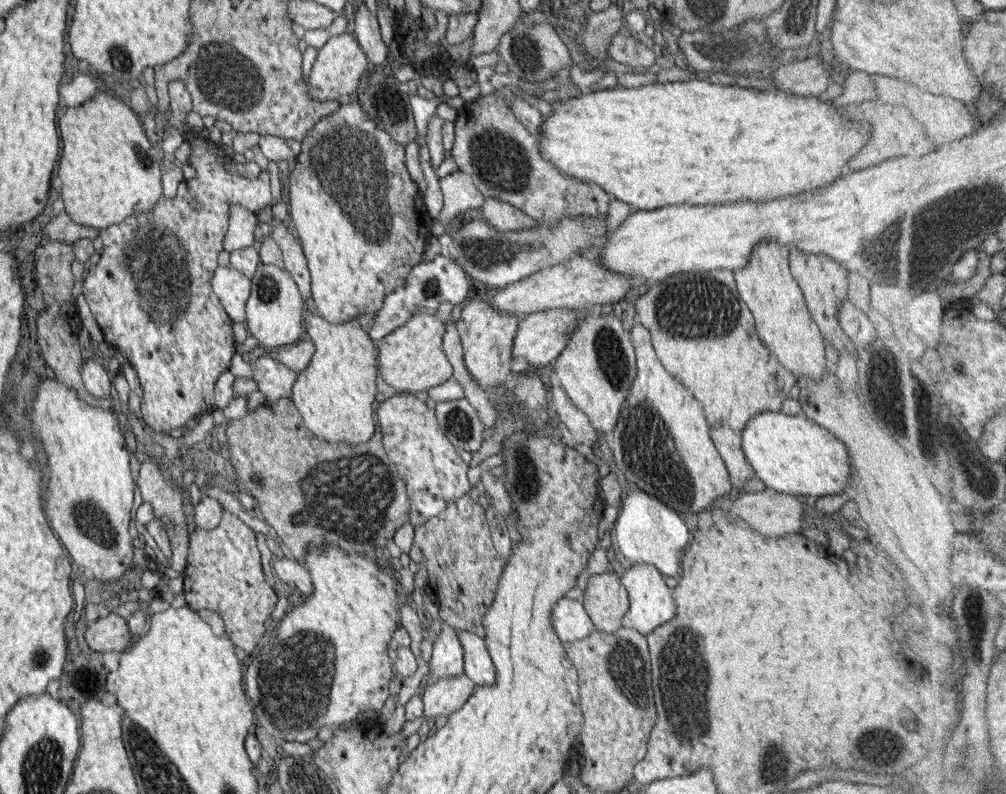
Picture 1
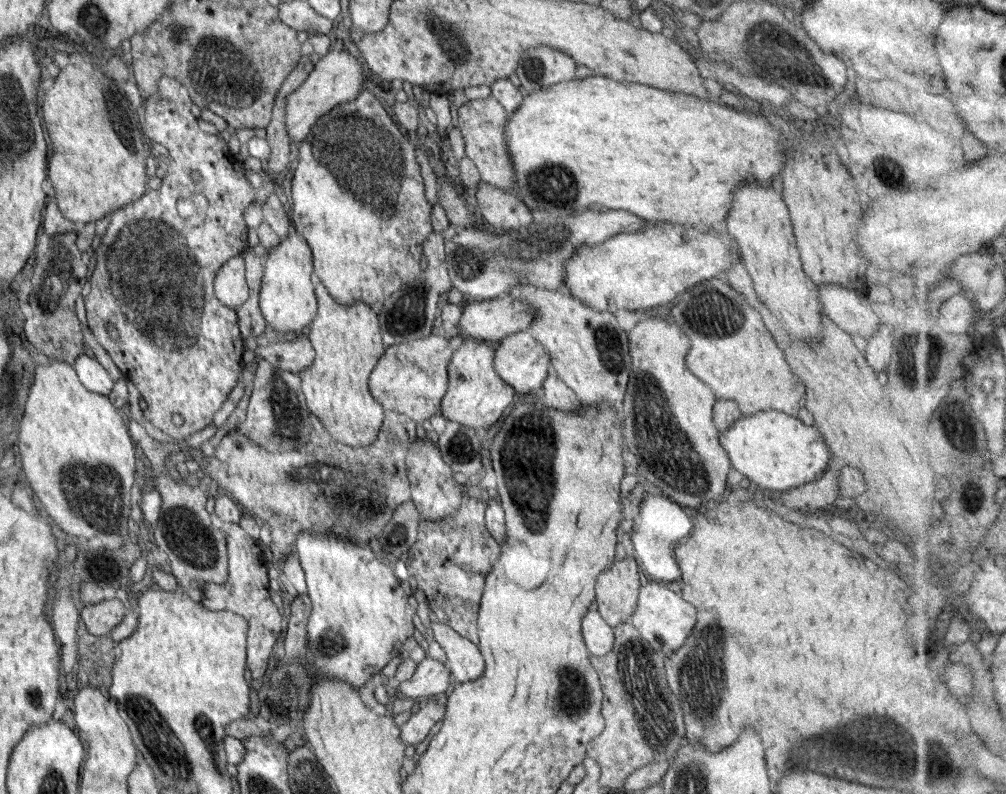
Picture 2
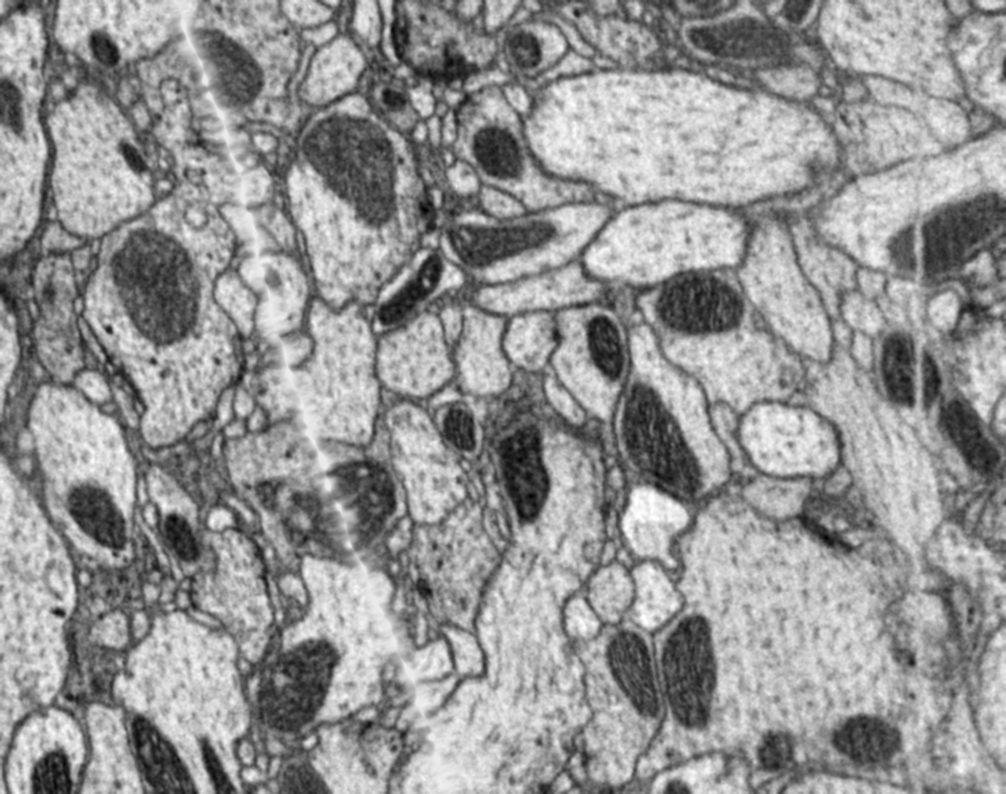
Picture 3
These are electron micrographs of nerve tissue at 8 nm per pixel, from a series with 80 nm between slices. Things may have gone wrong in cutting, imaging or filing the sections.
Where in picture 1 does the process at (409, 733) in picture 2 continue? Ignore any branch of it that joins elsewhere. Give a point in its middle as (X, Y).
(448, 696)

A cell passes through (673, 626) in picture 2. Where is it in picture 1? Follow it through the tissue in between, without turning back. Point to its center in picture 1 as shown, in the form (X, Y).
(652, 605)

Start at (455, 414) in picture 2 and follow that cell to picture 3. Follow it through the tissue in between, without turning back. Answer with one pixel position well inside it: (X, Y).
(482, 366)

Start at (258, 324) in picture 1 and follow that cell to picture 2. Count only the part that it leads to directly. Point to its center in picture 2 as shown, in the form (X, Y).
(288, 300)

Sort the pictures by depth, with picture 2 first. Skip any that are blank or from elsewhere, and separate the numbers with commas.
2, 3, 1

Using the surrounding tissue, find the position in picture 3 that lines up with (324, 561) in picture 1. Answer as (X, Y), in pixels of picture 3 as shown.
(322, 579)

